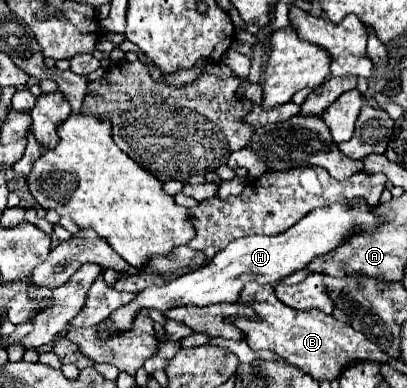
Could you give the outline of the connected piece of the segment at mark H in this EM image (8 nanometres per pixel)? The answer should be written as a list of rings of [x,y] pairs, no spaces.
[[[360,201],[354,207],[330,205],[330,207],[314,209],[302,221],[298,221],[298,225],[290,227],[286,233],[272,235],[272,237],[268,237],[268,235],[242,237],[242,239],[230,243],[226,249],[222,249],[214,259],[210,259],[200,269],[190,271],[178,279],[172,279],[162,287],[152,285],[150,289],[140,291],[128,305],[110,313],[110,317],[98,325],[96,335],[102,341],[106,341],[110,337],[116,337],[116,335],[130,331],[136,315],[142,309],[166,311],[172,307],[186,307],[186,305],[204,307],[204,305],[212,305],[212,303],[238,303],[246,283],[258,283],[258,285],[270,283],[270,285],[274,285],[280,279],[288,277],[290,273],[304,269],[314,257],[338,247],[342,241],[346,241],[346,237],[350,237],[350,233],[354,229],[368,229],[368,227],[376,225],[378,217],[370,211],[372,209]]]

